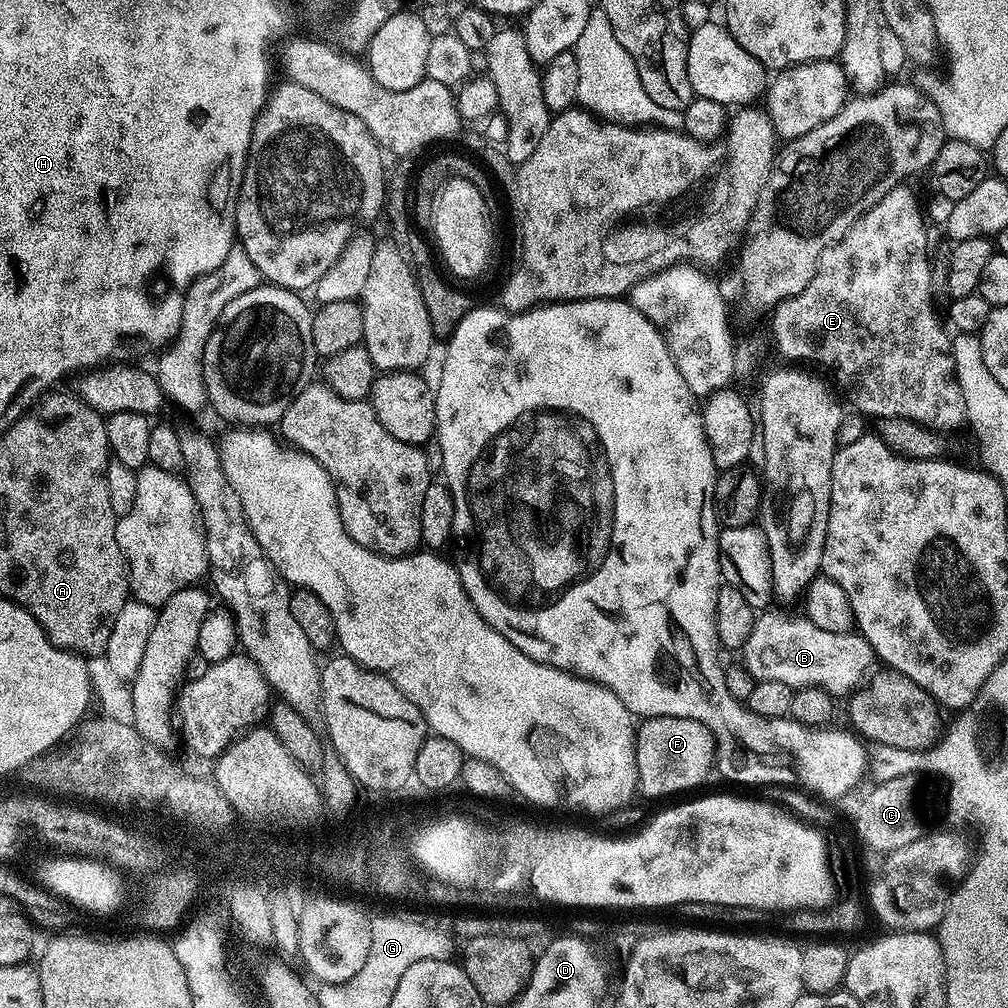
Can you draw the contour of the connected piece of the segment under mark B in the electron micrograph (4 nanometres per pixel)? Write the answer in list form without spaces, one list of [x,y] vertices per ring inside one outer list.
[[[764,610],[757,615],[754,630],[750,630],[750,638],[746,638],[742,649],[742,663],[756,681],[784,682],[794,690],[820,688],[823,692],[831,692],[836,698],[847,697],[860,687],[860,672],[867,673],[873,667],[871,664],[874,664],[874,649],[864,641],[863,636],[855,631],[830,634],[830,630],[818,630],[818,626],[814,626],[814,622],[807,618],[788,620],[784,613],[772,611]]]

